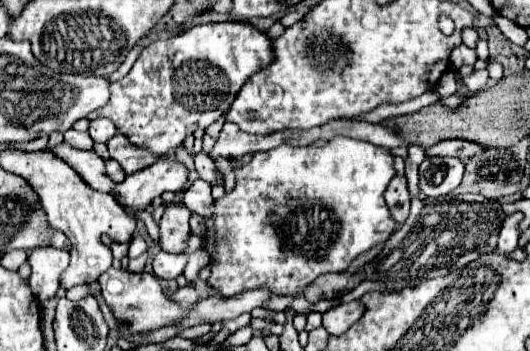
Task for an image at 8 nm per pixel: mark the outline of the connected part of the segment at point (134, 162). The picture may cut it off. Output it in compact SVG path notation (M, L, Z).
M115 134L107 142L107 146L109 146L109 156L121 164L121 168L125 170L127 176L151 166L155 160L175 155L175 150L171 150L163 156L153 156L145 150L137 150L135 146L131 146L131 142L127 142L127 136L123 136L123 134Z

